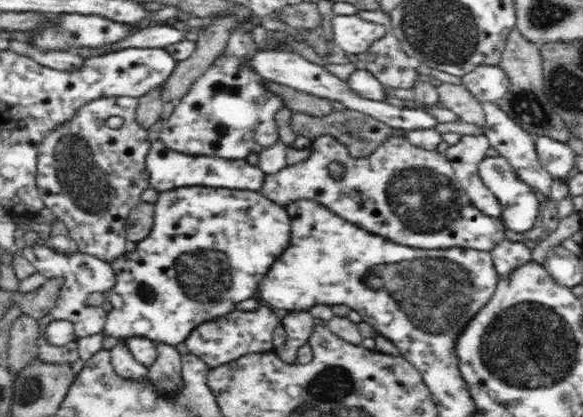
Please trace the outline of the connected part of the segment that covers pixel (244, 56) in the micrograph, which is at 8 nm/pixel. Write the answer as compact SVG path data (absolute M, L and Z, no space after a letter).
M256 19L240 23L231 33L227 49L201 74L187 93L176 102L173 113L163 122L159 139L173 151L190 156L217 156L223 159L244 159L251 153L261 153L266 147L279 142L275 113L284 107L283 98L269 91L267 81L248 67L248 57L257 51L252 30Z

